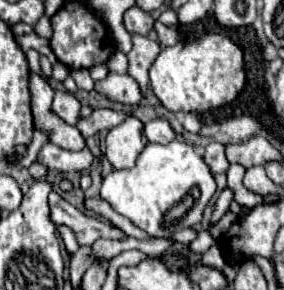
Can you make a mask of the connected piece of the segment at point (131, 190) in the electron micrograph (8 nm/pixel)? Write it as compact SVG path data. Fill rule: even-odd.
M169 142L165 146L161 144L147 144L145 150L139 154L137 158L137 164L131 168L131 170L113 170L111 174L107 174L103 178L103 186L101 186L101 198L107 200L115 212L123 214L125 218L129 218L137 228L145 230L151 238L171 238L173 232L181 230L181 228L189 228L197 222L203 220L203 210L207 206L207 202L211 200L211 196L215 194L217 186L215 186L215 180L213 180L213 174L209 172L207 164L203 162L203 158L195 152L195 148L191 144L185 144L185 142ZM187 194L187 214L181 218L181 220L175 220L169 216L169 212L183 202Z

